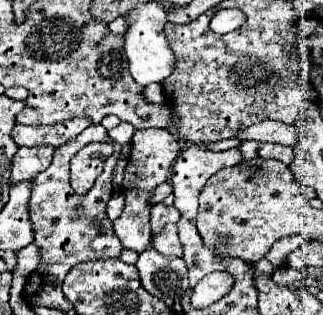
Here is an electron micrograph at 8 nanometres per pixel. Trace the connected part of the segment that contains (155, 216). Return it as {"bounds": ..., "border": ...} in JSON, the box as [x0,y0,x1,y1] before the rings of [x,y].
{"bounds":[150,203,180,233],"border":[[[156,203],[150,211],[150,223],[152,223],[152,233],[160,233],[160,229],[166,223],[176,223],[180,219],[180,211],[174,205],[164,205]]]}

